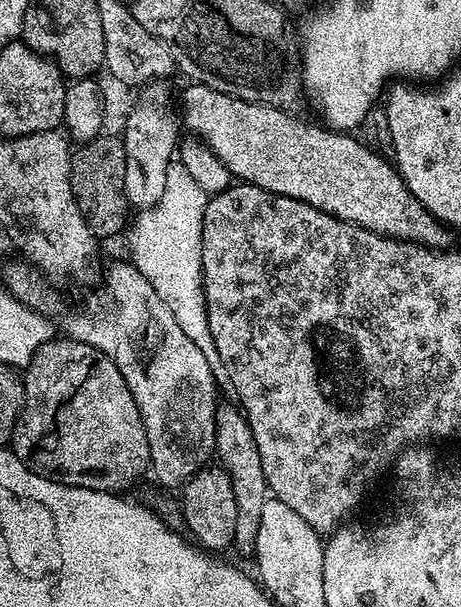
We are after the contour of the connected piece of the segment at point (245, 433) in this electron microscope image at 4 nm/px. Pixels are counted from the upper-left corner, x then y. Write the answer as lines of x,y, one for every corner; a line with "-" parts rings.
233,402
224,403
214,412
214,450
217,462
232,481
232,497
236,497
236,533
233,546
250,553
254,550
256,533
260,529
260,509
264,509
266,504
268,488
264,465
260,465
260,449
256,449
256,437
252,437
252,429
245,414

